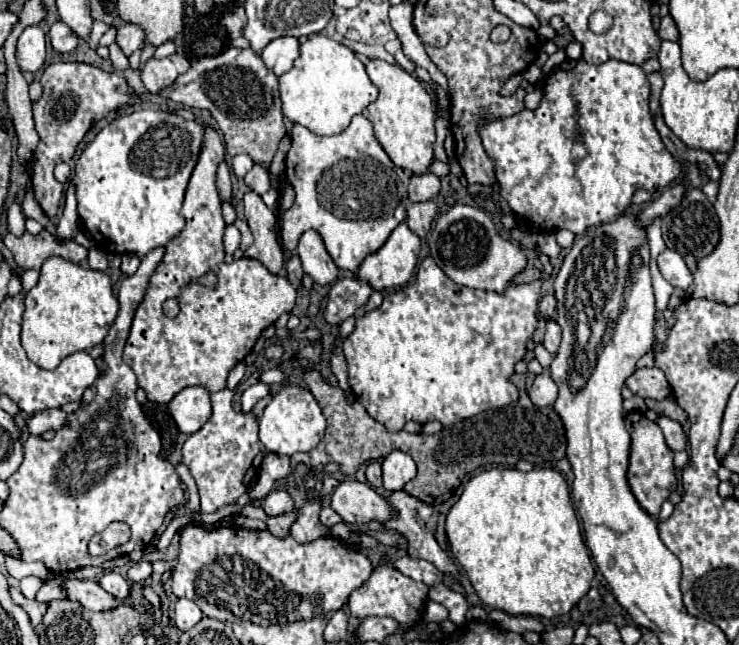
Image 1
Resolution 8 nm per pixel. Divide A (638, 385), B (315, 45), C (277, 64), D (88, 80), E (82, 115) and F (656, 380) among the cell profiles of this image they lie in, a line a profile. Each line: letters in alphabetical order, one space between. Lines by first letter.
A F
B
C
D E

